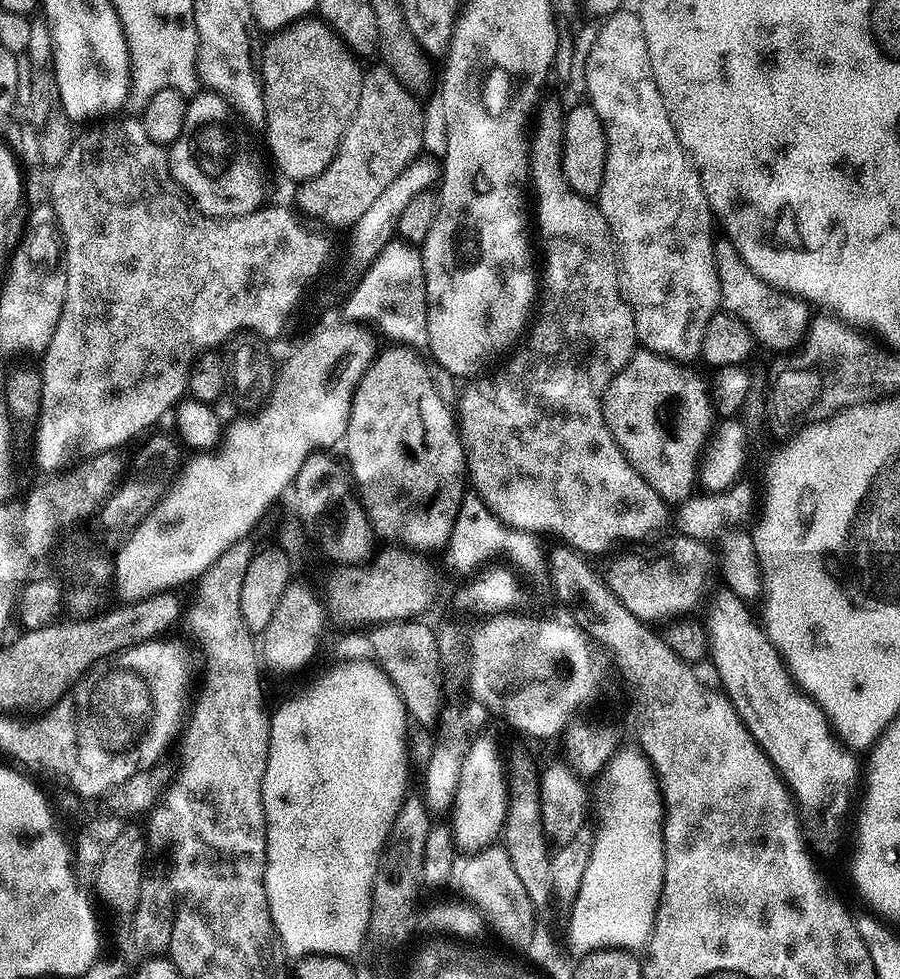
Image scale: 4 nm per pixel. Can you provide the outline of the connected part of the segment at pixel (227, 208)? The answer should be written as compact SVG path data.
M207 90L197 91L188 101L186 122L182 122L184 133L167 149L168 169L180 191L188 197L196 211L204 213L209 218L235 218L248 216L265 203L264 176L260 173L260 164L252 160L252 152L246 145L236 145L236 140L228 136L228 123L234 120L228 104L217 92Z

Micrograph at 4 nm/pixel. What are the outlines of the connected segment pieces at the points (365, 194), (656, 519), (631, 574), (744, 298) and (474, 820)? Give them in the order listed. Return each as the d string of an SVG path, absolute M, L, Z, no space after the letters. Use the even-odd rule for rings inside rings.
M388 68L367 69L362 78L362 94L358 94L358 110L354 110L354 118L350 118L342 134L336 157L322 174L297 187L300 189L296 192L295 207L305 217L308 215L309 221L321 220L332 228L348 230L356 224L378 194L421 153L424 112L416 100L419 99L408 92Z
M541 99L534 112L536 129L530 132L530 143L528 145L530 192L531 195L532 192L536 195L534 232L535 235L536 232L540 235L539 255L540 252L544 255L544 269L541 267L538 272L538 288L540 291L538 307L531 317L526 329L526 335L519 341L515 351L507 357L509 360L501 366L500 372L494 373L493 376L477 375L475 378L469 379L465 383L468 385L461 392L458 392L458 399L454 404L454 416L458 421L460 441L464 444L466 476L470 481L471 491L479 496L482 503L499 518L500 522L508 525L509 528L516 529L518 532L531 532L533 534L549 532L550 535L557 536L560 539L557 541L563 542L567 547L580 554L586 554L586 552L604 552L611 544L616 544L619 540L638 540L642 536L648 536L651 532L658 531L667 518L669 521L670 510L665 500L644 481L642 474L638 474L638 470L634 470L634 466L630 466L630 462L626 462L618 442L614 442L614 438L604 421L604 411L600 405L603 390L608 385L610 374L621 372L628 359L632 357L633 352L637 351L638 341L636 339L636 327L634 326L634 314L622 291L622 276L618 271L618 257L614 251L614 241L609 233L606 218L602 214L599 203L578 194L572 189L570 182L566 182L566 174L562 166L565 111L566 108L559 99Z
M671 534L664 540L664 552L653 556L643 556L640 552L628 552L625 556L616 556L608 564L606 583L614 595L639 620L667 621L679 614L687 613L698 600L704 586L704 578L711 564L714 564L707 543L689 536Z
M727 242L717 243L714 250L718 282L720 283L720 303L723 311L737 316L750 330L753 341L772 352L788 354L803 341L810 323L810 308L805 301L797 296L789 296L760 280L746 262ZM809 311L809 312L808 312ZM793 347L793 348L792 348ZM792 348L792 349L791 349Z
M480 736L463 753L460 761L458 790L450 813L452 843L461 853L473 854L491 848L501 839L507 817L508 783L506 772L495 744Z

